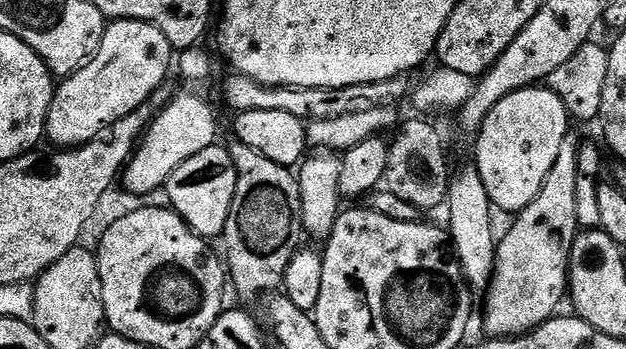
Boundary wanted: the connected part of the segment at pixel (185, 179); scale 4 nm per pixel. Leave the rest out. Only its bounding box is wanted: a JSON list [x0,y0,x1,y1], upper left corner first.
[165,146,237,238]

